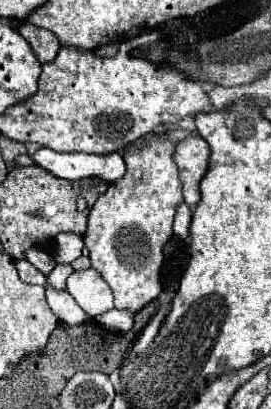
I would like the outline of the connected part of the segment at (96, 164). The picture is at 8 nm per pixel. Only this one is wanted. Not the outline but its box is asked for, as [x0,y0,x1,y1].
[28,147,126,181]

